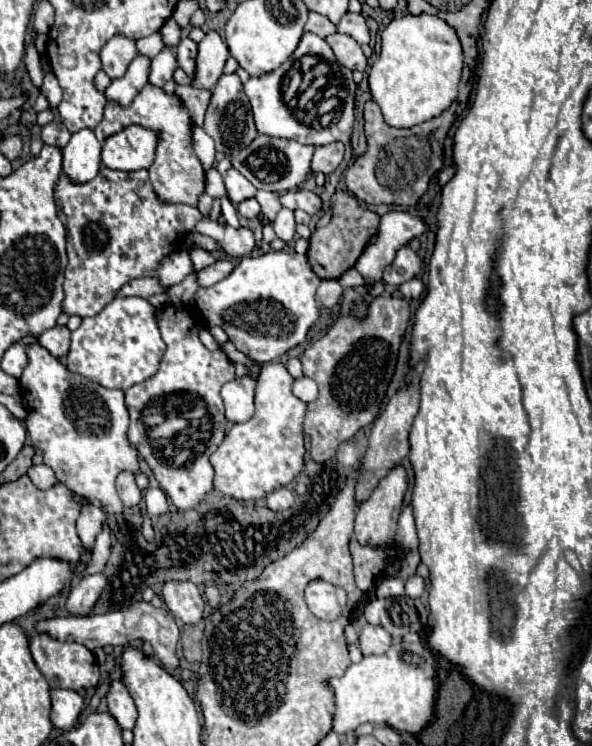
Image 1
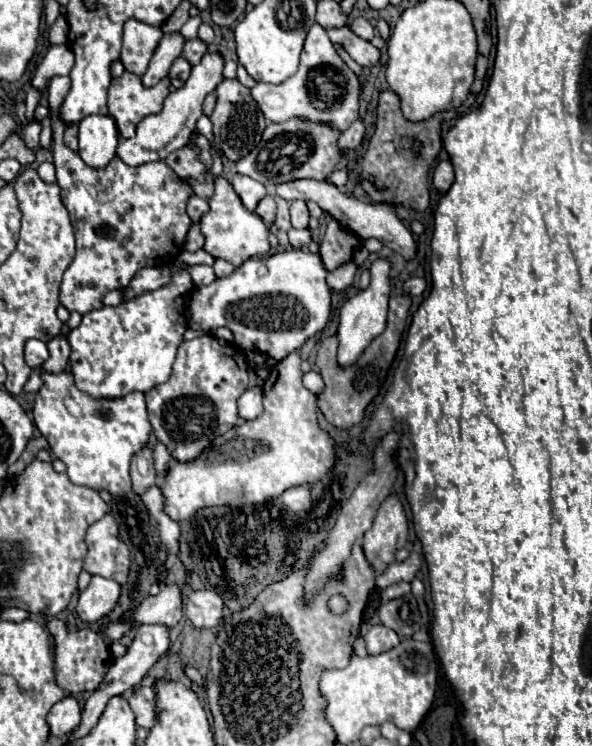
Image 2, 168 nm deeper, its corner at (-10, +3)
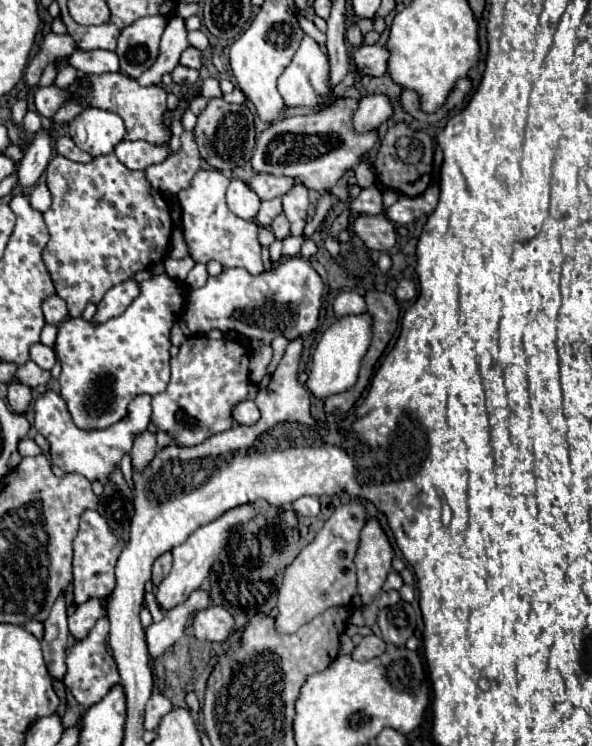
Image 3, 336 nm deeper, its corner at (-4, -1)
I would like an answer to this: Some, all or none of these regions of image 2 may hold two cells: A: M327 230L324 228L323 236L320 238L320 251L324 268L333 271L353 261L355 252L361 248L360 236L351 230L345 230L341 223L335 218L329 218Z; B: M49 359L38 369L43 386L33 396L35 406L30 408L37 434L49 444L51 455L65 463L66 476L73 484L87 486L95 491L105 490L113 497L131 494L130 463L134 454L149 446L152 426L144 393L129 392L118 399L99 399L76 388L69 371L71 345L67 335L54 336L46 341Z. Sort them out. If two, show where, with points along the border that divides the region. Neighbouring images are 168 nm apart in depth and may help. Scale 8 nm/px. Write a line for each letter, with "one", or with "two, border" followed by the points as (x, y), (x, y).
A: one
B: two, border (41, 366), (46, 371), (54, 372), (68, 369)

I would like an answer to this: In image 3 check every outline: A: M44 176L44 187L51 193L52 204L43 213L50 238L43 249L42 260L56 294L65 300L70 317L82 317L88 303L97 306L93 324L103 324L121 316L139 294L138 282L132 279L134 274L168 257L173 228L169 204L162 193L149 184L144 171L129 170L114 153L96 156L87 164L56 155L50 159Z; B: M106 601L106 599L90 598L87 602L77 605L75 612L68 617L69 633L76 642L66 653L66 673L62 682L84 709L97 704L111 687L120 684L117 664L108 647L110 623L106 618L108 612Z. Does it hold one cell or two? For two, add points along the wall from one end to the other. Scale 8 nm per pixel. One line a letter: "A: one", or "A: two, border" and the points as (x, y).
A: two, border (131, 279), (125, 279), (113, 285), (96, 304)
B: two, border (105, 617), (101, 617), (85, 637), (76, 641)

